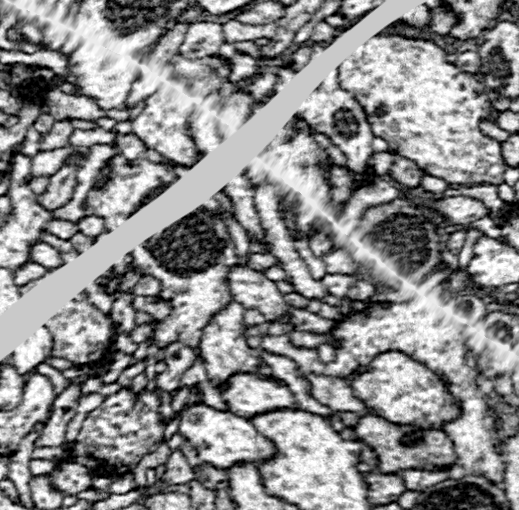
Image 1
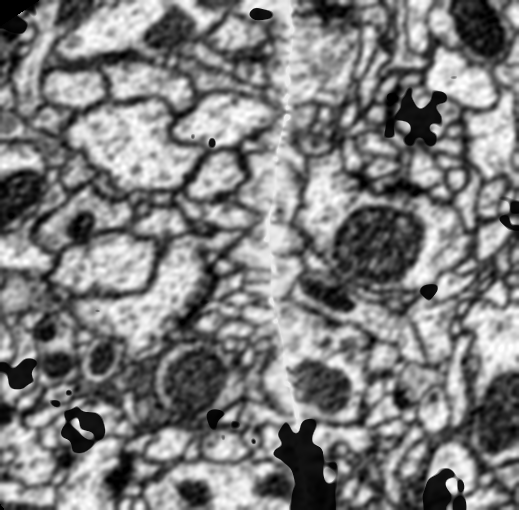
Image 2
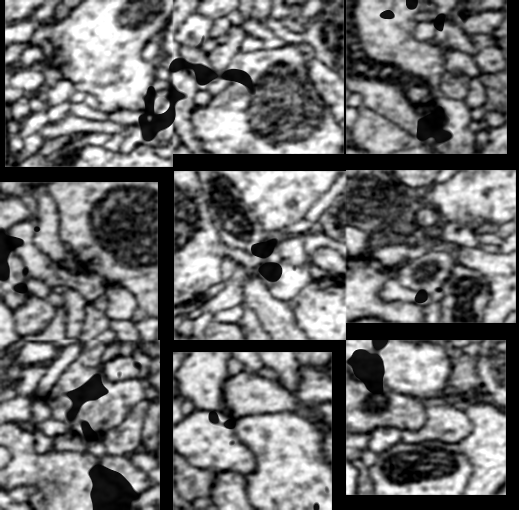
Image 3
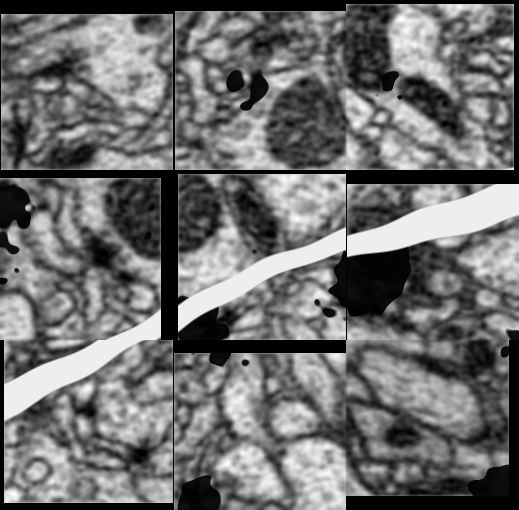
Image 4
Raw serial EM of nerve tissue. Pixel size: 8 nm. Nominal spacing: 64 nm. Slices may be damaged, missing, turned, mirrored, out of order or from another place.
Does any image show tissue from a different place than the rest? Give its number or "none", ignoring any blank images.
none

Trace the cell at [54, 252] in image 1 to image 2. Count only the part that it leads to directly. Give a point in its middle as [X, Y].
[448, 146]

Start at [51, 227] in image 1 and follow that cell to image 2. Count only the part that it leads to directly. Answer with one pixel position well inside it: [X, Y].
[456, 178]

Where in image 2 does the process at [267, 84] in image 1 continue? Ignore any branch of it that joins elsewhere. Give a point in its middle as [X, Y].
[375, 391]

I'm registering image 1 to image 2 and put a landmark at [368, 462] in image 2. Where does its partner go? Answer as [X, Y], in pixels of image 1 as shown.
[289, 43]

